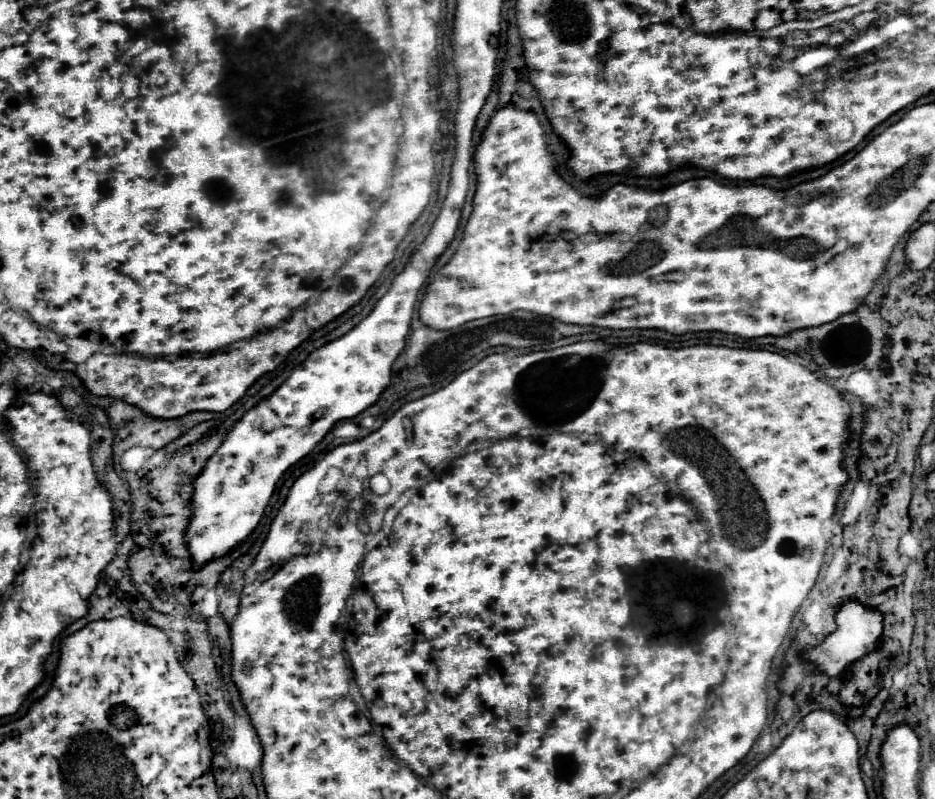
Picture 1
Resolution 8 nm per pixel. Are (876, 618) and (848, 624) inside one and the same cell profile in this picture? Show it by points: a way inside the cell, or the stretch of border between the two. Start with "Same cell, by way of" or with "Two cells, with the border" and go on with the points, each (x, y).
Same cell, by way of (862, 620)

